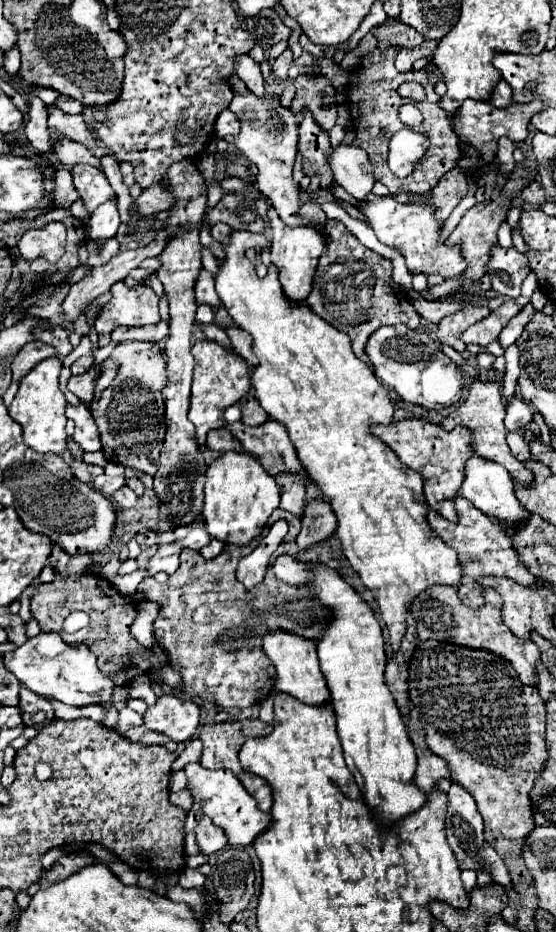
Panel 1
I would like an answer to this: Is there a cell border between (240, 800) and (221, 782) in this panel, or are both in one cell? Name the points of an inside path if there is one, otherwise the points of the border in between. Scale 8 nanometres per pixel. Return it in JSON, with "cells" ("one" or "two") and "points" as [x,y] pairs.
{"cells":"one","points":[[231,792]]}

